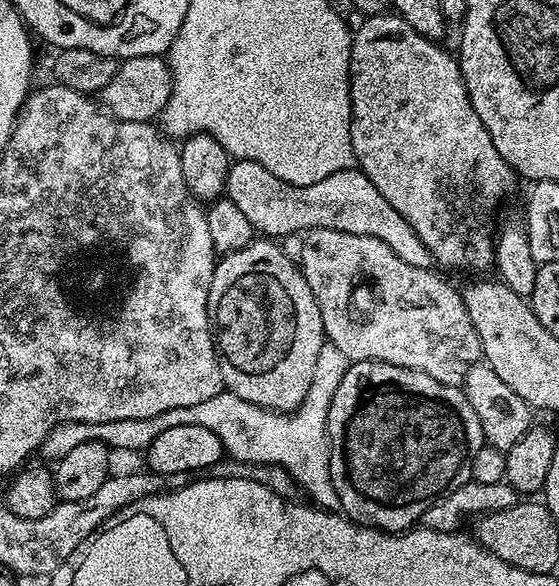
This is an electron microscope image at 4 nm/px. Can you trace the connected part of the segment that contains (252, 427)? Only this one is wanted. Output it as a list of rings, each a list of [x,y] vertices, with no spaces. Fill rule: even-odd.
[[[328,340],[319,348],[318,359],[315,360],[315,371],[307,395],[303,403],[294,411],[280,414],[277,411],[264,410],[263,407],[245,401],[226,390],[216,393],[202,403],[191,404],[186,408],[168,409],[157,416],[140,418],[139,420],[104,421],[102,424],[87,424],[85,421],[58,422],[47,434],[43,444],[39,446],[38,455],[44,461],[56,462],[76,445],[87,440],[99,439],[114,451],[143,452],[162,432],[180,425],[192,424],[210,429],[219,437],[225,448],[225,454],[236,462],[253,465],[268,465],[283,467],[297,482],[298,487],[305,493],[315,506],[330,512],[340,509],[339,496],[334,488],[330,474],[330,448],[326,432],[327,416],[331,400],[339,383],[349,370],[349,358],[343,355],[335,345]]]

